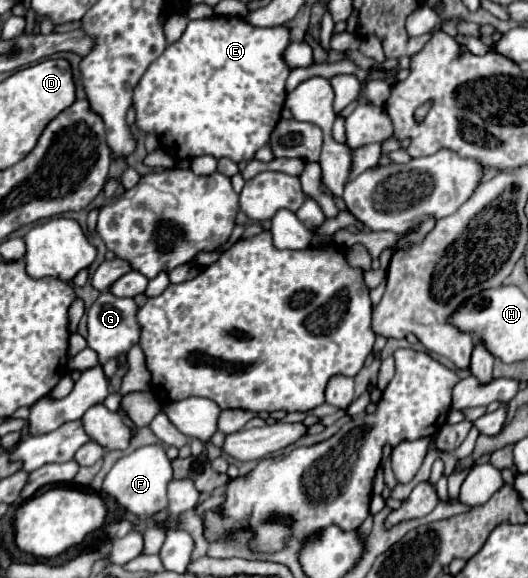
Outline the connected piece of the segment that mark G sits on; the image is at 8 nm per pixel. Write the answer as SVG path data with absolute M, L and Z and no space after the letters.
M102 292L100 298L88 310L88 346L96 350L100 364L106 364L110 358L126 354L134 344L140 342L140 326L136 322L138 306L132 298L116 298L110 292Z

